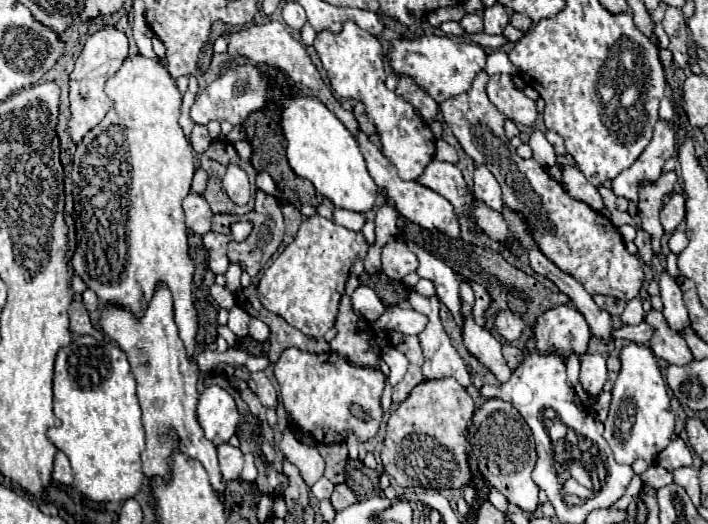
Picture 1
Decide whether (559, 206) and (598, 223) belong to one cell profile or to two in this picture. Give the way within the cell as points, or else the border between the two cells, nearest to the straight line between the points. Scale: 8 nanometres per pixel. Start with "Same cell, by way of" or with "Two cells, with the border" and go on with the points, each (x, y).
Same cell, by way of (583, 225)

